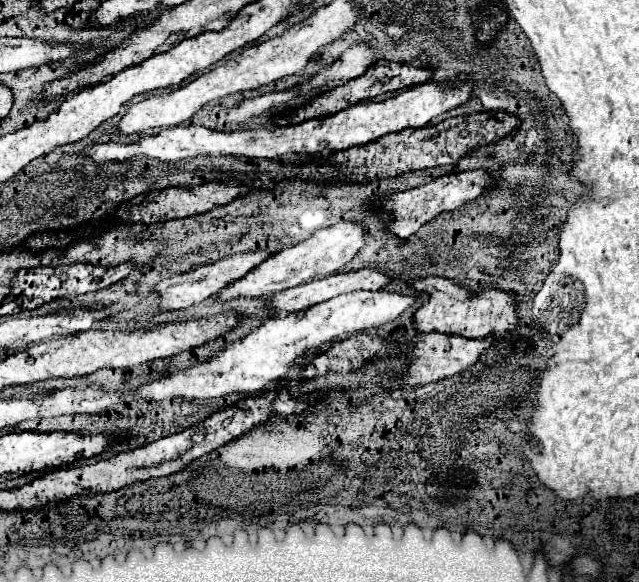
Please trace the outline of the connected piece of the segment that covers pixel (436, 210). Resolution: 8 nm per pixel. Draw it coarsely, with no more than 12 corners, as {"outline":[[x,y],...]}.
{"outline":[[487,169],[437,177],[385,197],[389,229],[413,235],[497,187]]}

